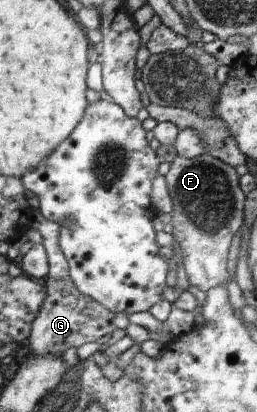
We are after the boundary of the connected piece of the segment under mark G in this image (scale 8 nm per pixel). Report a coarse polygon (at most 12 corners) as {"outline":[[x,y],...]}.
{"outline":[[48,277],[34,355],[63,355],[114,331],[114,313]]}

